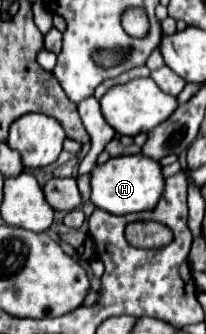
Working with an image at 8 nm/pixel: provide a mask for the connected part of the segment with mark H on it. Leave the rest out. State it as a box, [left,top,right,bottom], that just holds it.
[90,153,164,215]

